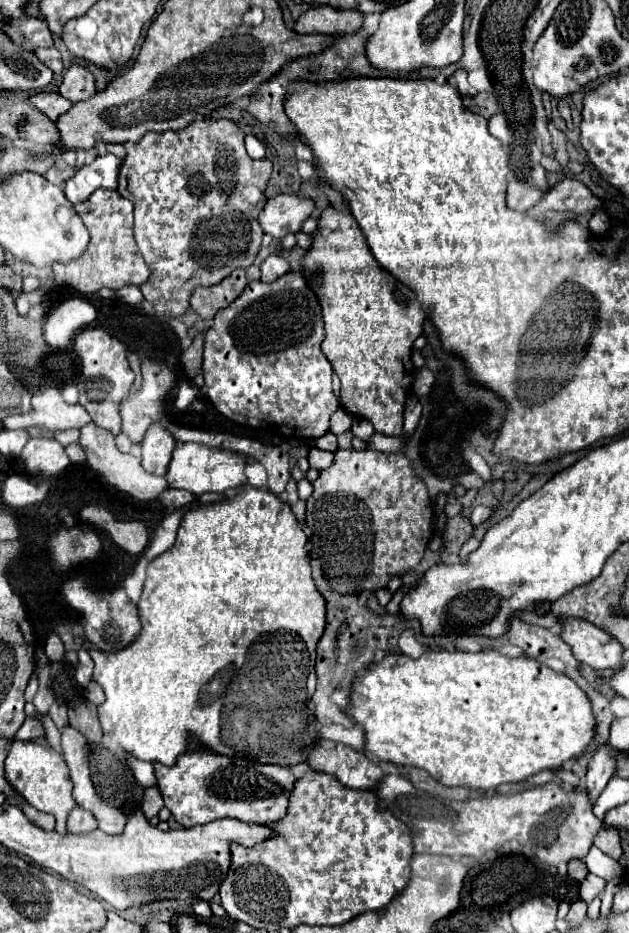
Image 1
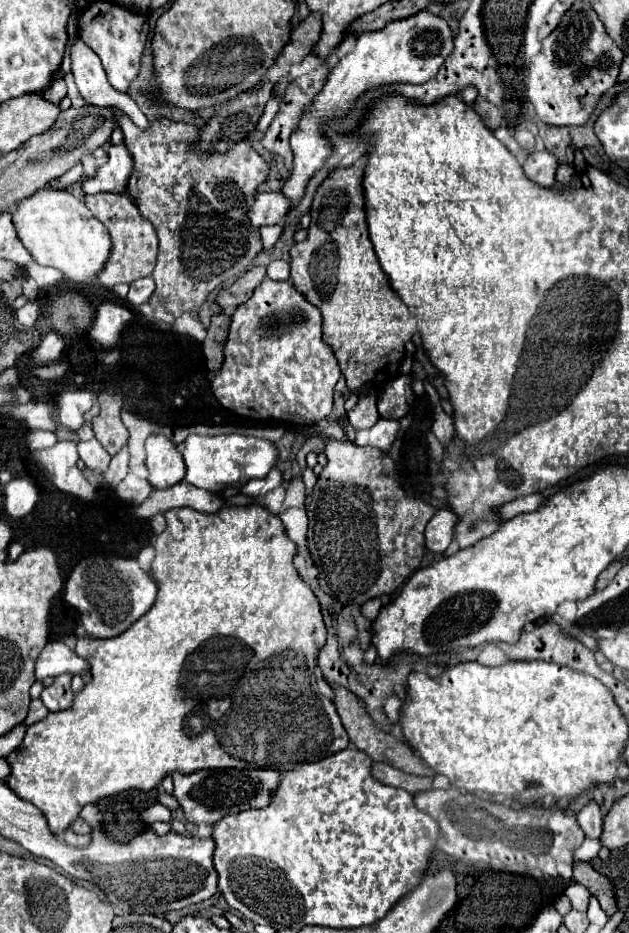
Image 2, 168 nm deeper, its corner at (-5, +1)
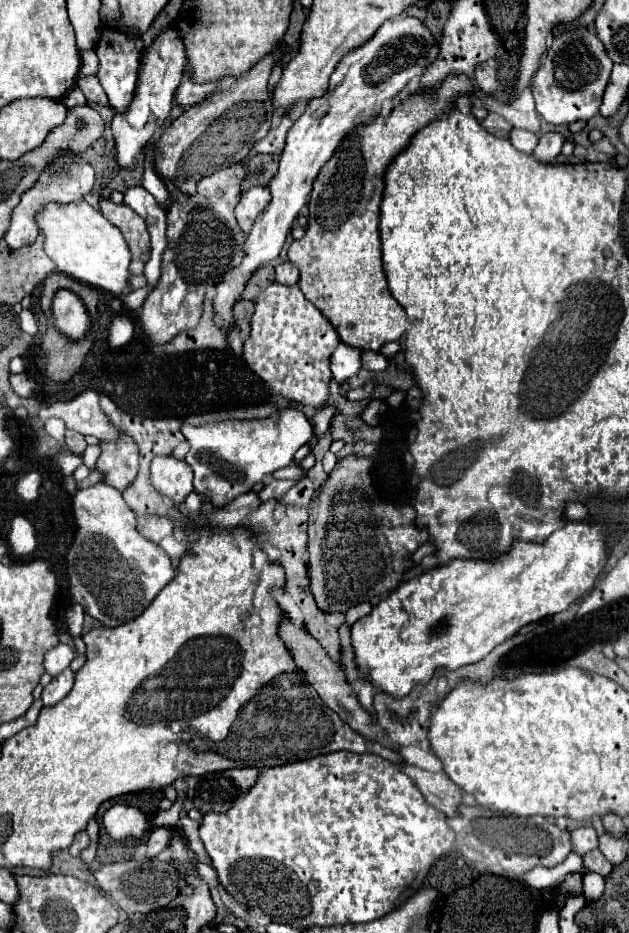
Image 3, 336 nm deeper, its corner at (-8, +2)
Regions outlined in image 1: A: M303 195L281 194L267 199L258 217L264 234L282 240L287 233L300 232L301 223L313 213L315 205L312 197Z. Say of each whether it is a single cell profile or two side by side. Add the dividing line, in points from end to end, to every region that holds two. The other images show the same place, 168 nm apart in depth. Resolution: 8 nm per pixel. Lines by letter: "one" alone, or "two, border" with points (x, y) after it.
A: one

